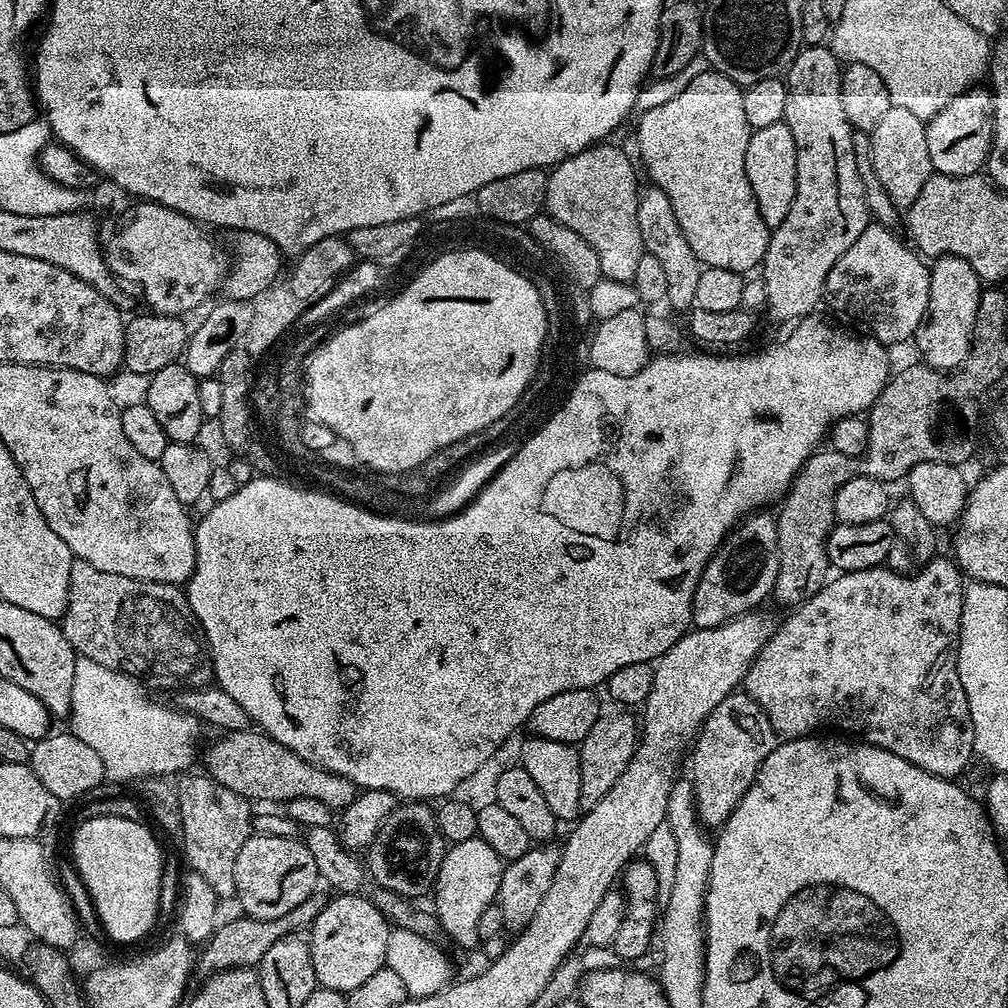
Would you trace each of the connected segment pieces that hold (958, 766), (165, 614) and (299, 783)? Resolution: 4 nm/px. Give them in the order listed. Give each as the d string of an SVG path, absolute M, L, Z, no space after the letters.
M937 554L932 559L919 565L915 569L916 573L913 576L903 576L900 572L895 572L894 569L888 568L889 566L881 566L879 568L867 568L866 570L858 570L857 572L842 572L835 578L829 579L828 583L823 588L818 590L818 594L814 594L810 599L805 600L803 604L799 605L784 621L779 621L778 627L773 631L772 636L764 643L764 649L756 655L756 660L750 666L748 675L745 676L742 685L743 691L748 693L750 698L754 698L754 702L758 702L758 706L762 706L762 710L766 714L766 718L774 726L777 737L787 738L789 740L796 740L799 736L810 736L819 733L821 730L828 730L824 728L841 728L841 733L851 734L856 738L863 738L867 743L878 746L882 750L890 750L890 754L898 754L898 758L906 758L906 762L910 762L914 766L918 766L922 770L926 770L935 776L941 776L943 780L956 780L968 768L968 763L974 760L974 753L972 747L974 746L974 726L970 722L970 706L966 702L966 690L962 690L962 678L956 669L956 646L960 643L960 623L962 622L962 602L964 601L964 590L966 587L966 577L960 570L959 564L955 559L949 558L948 560L943 554Z
M73 559L70 594L62 627L77 654L94 662L102 662L102 666L110 666L110 670L127 672L133 678L149 680L160 688L175 690L202 688L213 683L212 657L204 633L196 623L187 595L177 585L126 578L122 574L106 574L106 570L90 566L90 562Z
M248 729L246 731L234 731L223 733L208 750L206 754L207 773L212 779L218 781L220 785L227 789L234 790L239 796L246 797L249 801L266 800L268 802L278 802L285 804L294 798L315 798L318 802L323 802L334 810L346 809L358 795L356 786L346 778L326 771L324 768L316 767L310 762L306 762L298 754L294 754L286 746L274 739L269 738L259 730Z

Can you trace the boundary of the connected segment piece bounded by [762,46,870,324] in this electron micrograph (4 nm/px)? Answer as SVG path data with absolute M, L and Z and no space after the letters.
M804 46L792 57L786 68L786 114L783 123L790 126L794 134L794 146L798 154L798 178L794 190L794 203L786 213L786 218L777 228L771 229L768 249L762 265L762 279L766 286L766 313L776 324L787 320L799 321L807 317L824 300L824 287L834 262L858 242L858 234L866 230L870 223L868 207L864 201L862 182L858 178L858 162L854 158L852 123L846 118L846 109L842 107L841 61L828 46Z

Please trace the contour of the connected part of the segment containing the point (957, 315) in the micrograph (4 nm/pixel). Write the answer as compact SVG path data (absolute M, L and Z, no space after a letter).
M937 256L930 264L930 298L928 299L928 315L915 334L914 345L921 352L923 363L939 370L956 370L965 363L972 350L971 334L974 330L974 318L978 313L982 282L978 274L966 262L957 256Z

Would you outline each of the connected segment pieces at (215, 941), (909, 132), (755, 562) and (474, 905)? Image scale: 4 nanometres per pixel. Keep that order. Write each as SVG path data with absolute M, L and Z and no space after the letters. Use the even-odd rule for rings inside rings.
M313 894L306 898L290 914L282 914L282 918L270 918L269 920L253 920L250 916L243 914L237 915L237 920L228 920L219 925L216 931L203 941L201 950L194 960L194 972L197 977L207 978L213 972L230 970L231 968L256 968L266 958L266 953L274 942L278 942L284 936L291 936L299 933L301 930L311 929L318 914L325 905L323 899L319 900L319 895ZM304 928L304 929L300 929Z
M893 107L886 110L886 115L878 121L870 133L872 137L872 157L874 158L874 174L878 174L878 182L886 189L886 194L896 203L896 207L907 210L918 198L922 186L934 174L930 162L930 149L926 147L926 124L910 110Z
M757 510L744 517L736 527L729 532L726 539L720 543L720 551L715 552L708 560L708 565L702 570L700 581L696 583L694 590L694 602L692 603L692 622L696 628L713 628L722 626L742 614L759 609L760 604L767 596L773 595L778 578L778 562L780 551L776 543L776 516L768 513L768 510Z
M479 838L458 842L445 851L434 885L434 913L439 921L439 931L448 935L458 947L472 948L475 944L477 947L478 918L486 906L496 903L504 866L505 861L494 854L494 846Z

